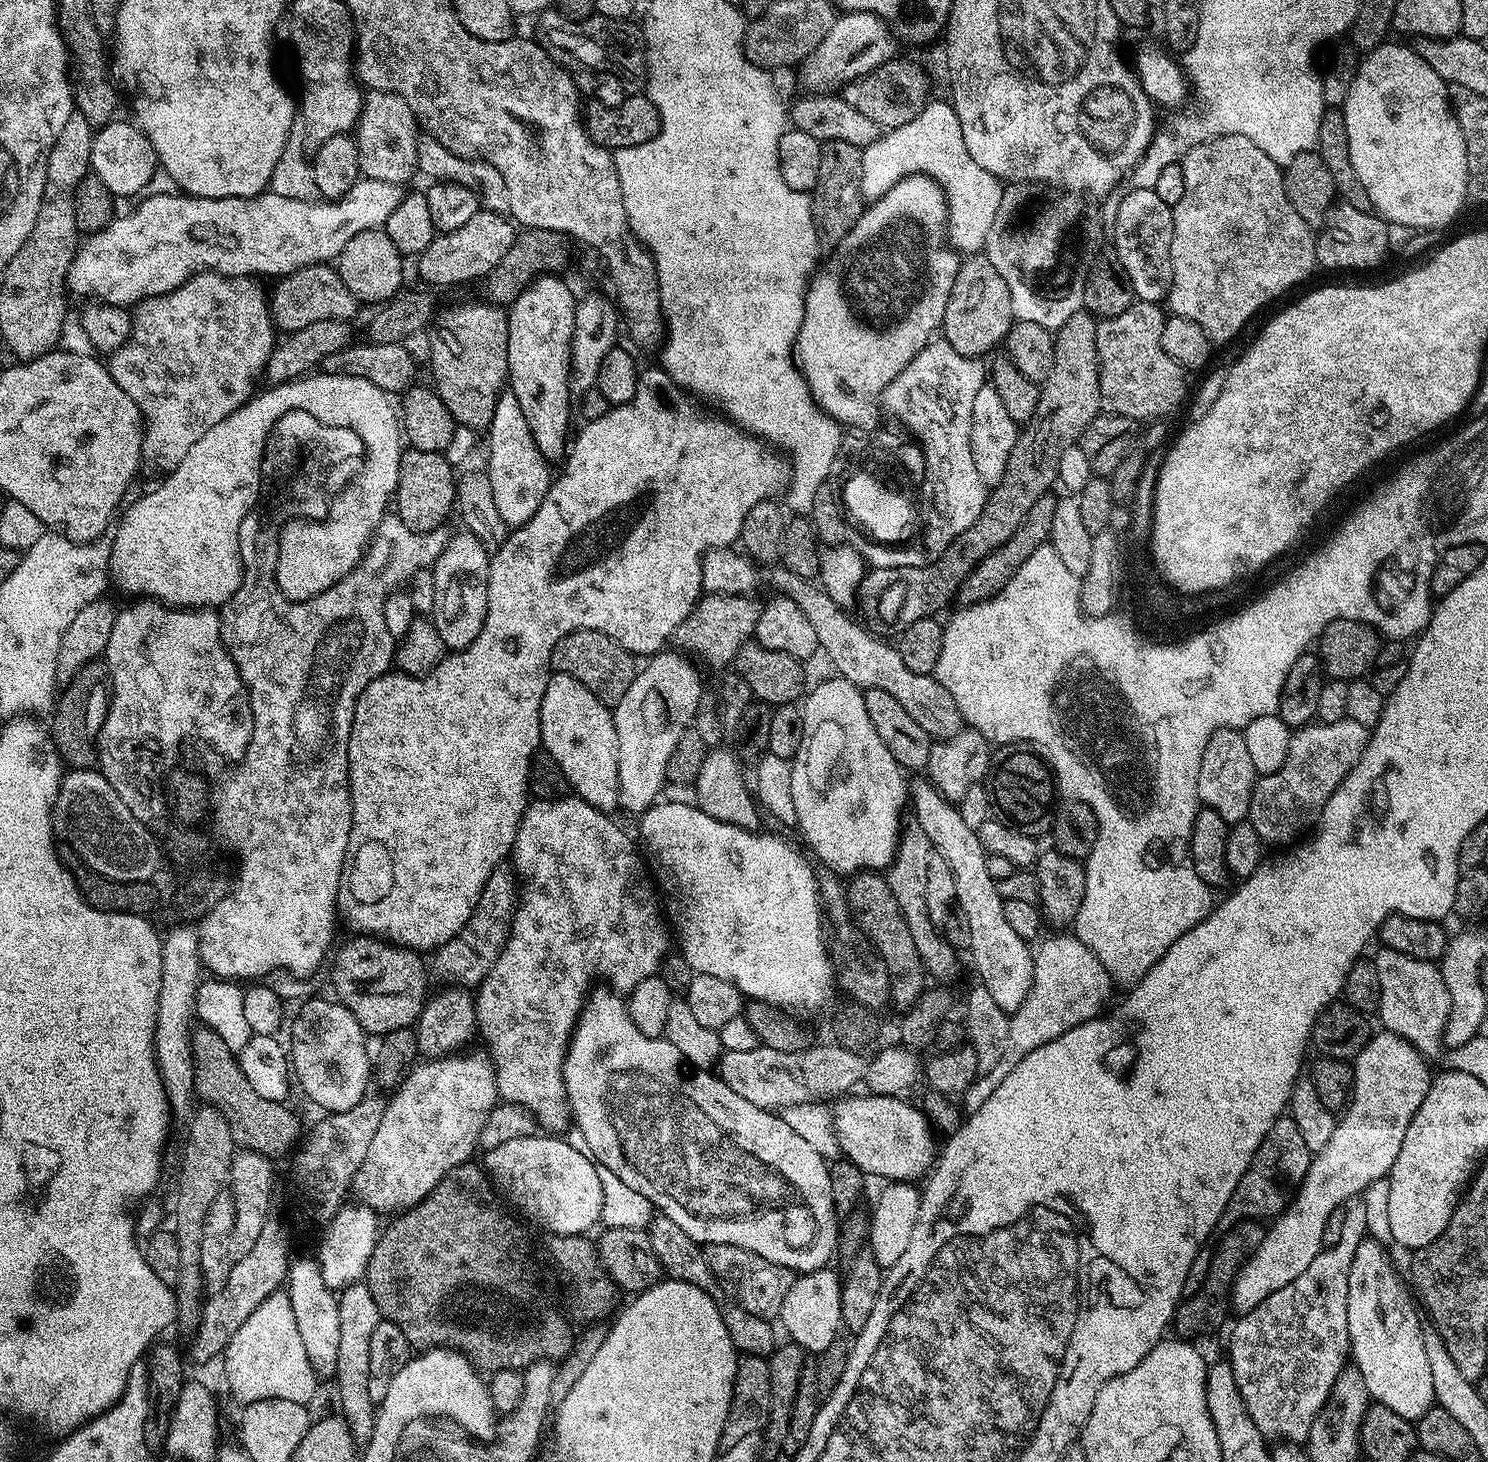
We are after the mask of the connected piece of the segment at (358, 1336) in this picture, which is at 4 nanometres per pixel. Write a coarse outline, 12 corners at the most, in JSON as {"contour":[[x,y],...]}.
{"contour":[[367,1283],[339,1293],[339,1411],[357,1445],[376,1421],[370,1334],[382,1317]]}

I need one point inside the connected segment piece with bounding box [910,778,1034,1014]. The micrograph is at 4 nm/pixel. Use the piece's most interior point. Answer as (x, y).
(1004, 962)

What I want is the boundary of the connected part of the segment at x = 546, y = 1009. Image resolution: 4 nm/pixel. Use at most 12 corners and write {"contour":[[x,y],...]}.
{"contour":[[575,794],[533,799],[474,992],[499,1099],[572,1120],[597,972],[629,994],[670,928],[645,857]]}

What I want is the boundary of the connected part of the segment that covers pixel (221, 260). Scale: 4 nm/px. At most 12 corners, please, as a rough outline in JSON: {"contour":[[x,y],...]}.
{"contour":[[406,192],[335,202],[143,197],[76,249],[73,297],[118,309],[198,272],[339,261]]}

